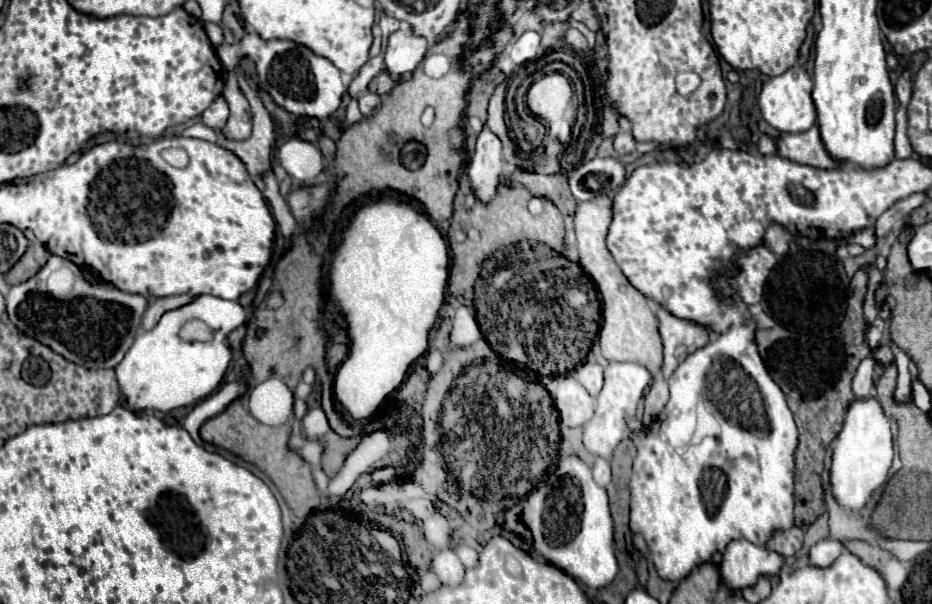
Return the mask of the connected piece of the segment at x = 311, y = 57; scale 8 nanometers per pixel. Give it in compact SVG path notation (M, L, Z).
M245 31L245 35L239 41L221 43L217 47L217 57L227 71L233 71L243 57L253 59L259 71L261 87L275 99L277 105L281 105L289 113L323 119L333 115L341 105L341 97L345 93L341 71L329 59L315 55L309 47L299 45L295 41L287 39L265 41L255 31Z

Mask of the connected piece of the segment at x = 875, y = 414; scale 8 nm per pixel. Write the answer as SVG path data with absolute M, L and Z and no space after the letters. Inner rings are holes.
M853 397L843 415L843 427L833 441L829 485L839 507L859 513L889 479L893 461L891 423L877 397Z

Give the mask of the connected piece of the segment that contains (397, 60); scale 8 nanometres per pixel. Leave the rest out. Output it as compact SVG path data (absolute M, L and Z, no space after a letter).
M399 29L389 37L389 45L385 51L385 71L401 79L403 75L415 71L415 67L423 61L427 51L427 41L411 35L411 29Z

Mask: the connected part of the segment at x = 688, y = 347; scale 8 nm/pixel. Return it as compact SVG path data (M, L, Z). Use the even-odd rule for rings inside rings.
M665 307L657 309L657 317L659 317L659 333L663 339L663 347L665 347L663 375L669 377L675 371L675 367L691 351L697 351L699 347L703 347L709 341L711 329L707 325L699 325L695 321L675 317Z

